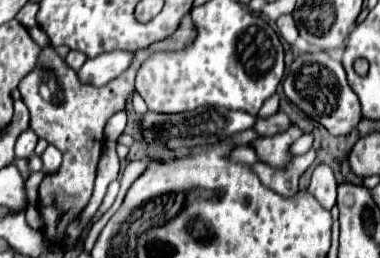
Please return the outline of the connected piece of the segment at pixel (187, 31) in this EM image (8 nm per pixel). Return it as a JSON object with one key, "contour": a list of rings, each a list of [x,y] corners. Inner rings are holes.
{"contour":[[[186,16],[180,28],[170,38],[166,38],[164,42],[156,42],[146,50],[136,52],[136,62],[132,62],[128,72],[124,72],[120,78],[108,82],[102,88],[80,82],[78,72],[66,64],[66,60],[56,52],[52,44],[40,50],[36,66],[32,68],[30,74],[26,74],[20,80],[18,90],[30,110],[30,128],[36,130],[40,138],[48,140],[52,146],[56,146],[64,154],[64,162],[60,170],[54,174],[48,174],[40,184],[38,210],[44,220],[42,230],[48,238],[52,238],[52,242],[58,242],[64,236],[66,226],[74,218],[78,218],[80,212],[86,208],[92,196],[92,188],[94,188],[96,164],[104,148],[104,124],[108,122],[112,114],[126,108],[126,102],[134,92],[136,72],[140,70],[142,62],[148,60],[158,50],[178,50],[178,48],[182,50],[196,38],[194,34],[196,34],[194,22],[190,16]]]}

